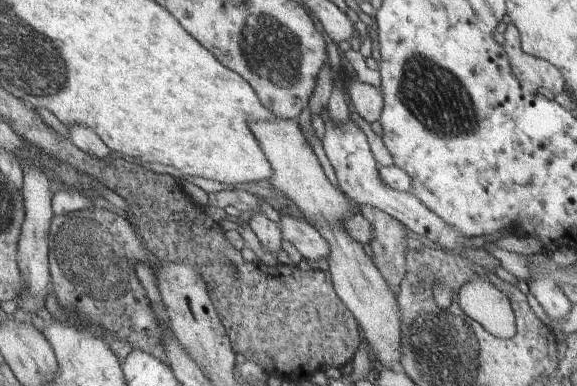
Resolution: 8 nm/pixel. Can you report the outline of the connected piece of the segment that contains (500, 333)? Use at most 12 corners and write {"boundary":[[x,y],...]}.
{"boundary":[[473,274],[458,292],[461,310],[493,336],[516,333],[510,300]]}

